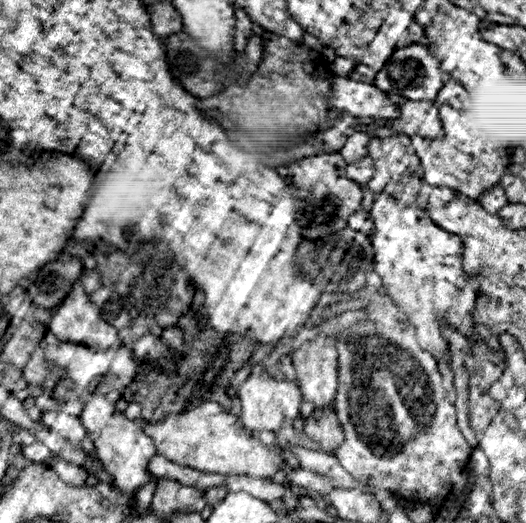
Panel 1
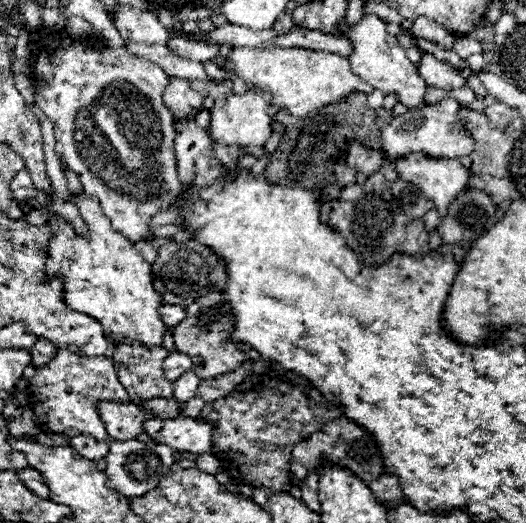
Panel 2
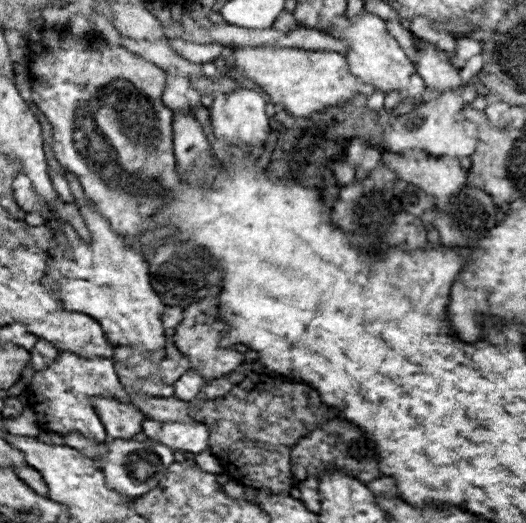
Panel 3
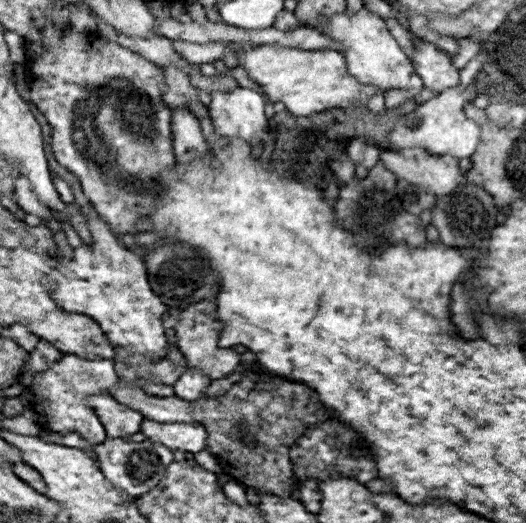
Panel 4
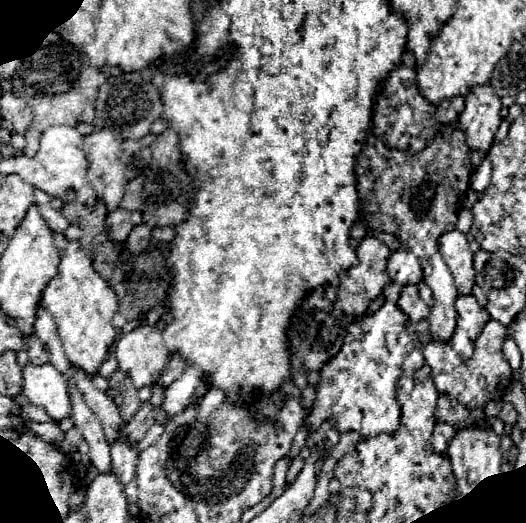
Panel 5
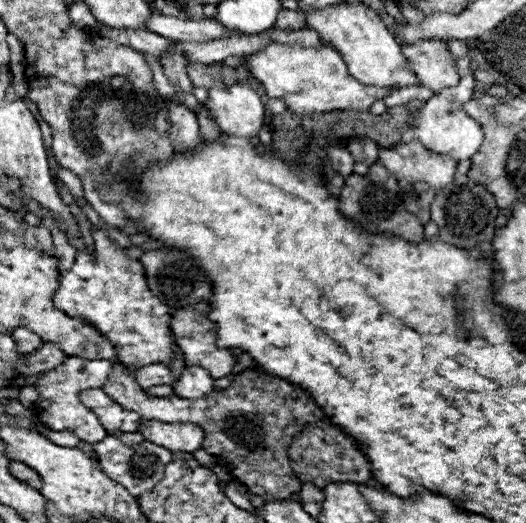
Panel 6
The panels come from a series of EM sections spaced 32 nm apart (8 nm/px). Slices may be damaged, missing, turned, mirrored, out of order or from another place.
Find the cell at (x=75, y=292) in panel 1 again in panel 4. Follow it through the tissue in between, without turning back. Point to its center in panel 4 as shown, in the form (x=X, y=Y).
(x=439, y=175)

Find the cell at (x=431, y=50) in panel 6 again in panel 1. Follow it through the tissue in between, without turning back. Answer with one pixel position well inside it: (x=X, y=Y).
(x=68, y=424)

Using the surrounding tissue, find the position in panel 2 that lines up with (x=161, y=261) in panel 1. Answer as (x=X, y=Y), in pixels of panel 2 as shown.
(x=364, y=250)

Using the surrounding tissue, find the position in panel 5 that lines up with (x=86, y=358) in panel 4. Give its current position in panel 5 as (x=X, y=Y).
(x=431, y=373)

